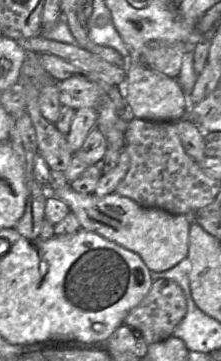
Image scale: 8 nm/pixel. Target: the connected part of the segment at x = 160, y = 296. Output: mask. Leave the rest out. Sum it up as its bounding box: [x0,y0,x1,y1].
[123,279,186,345]

